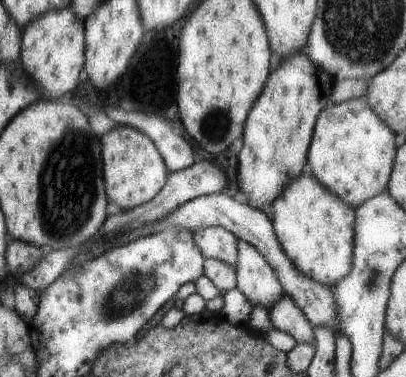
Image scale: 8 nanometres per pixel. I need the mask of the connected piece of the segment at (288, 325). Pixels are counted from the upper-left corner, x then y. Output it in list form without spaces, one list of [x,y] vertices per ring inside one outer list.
[[[287,292],[275,303],[272,319],[276,329],[289,333],[297,343],[312,343],[317,347],[314,327]]]

